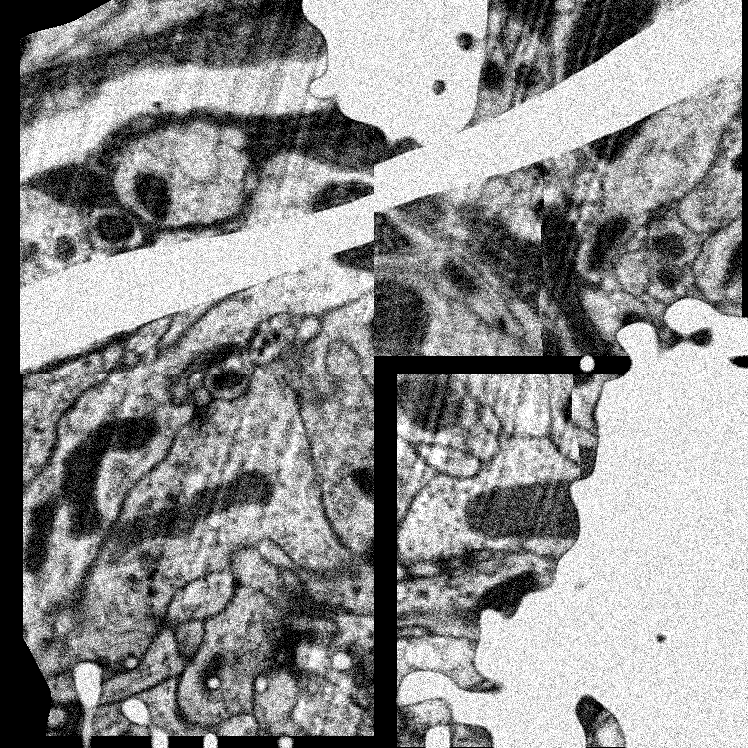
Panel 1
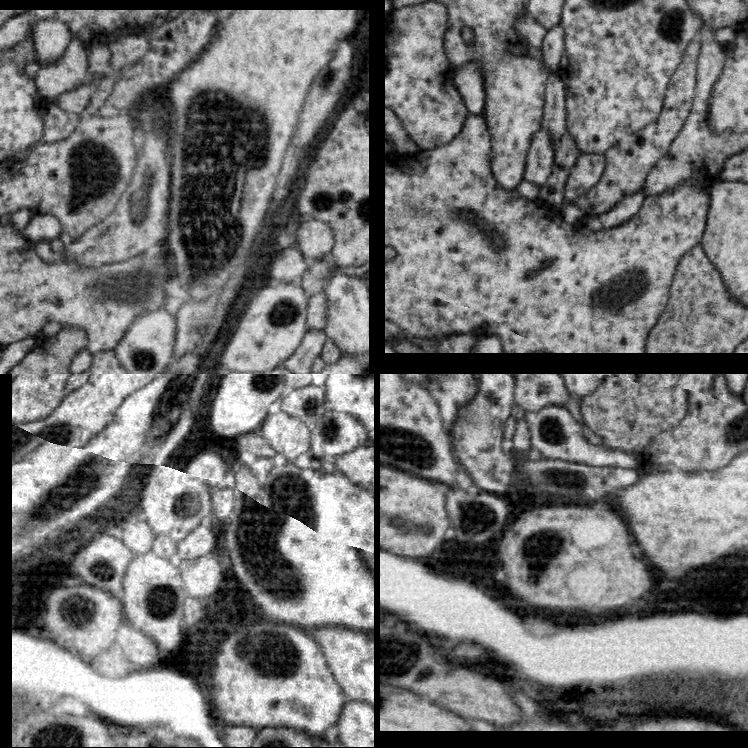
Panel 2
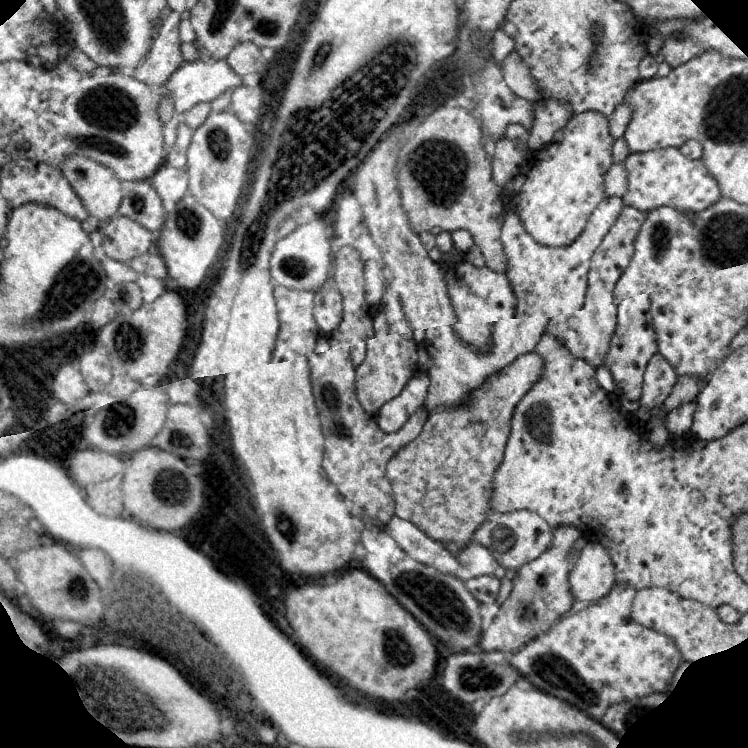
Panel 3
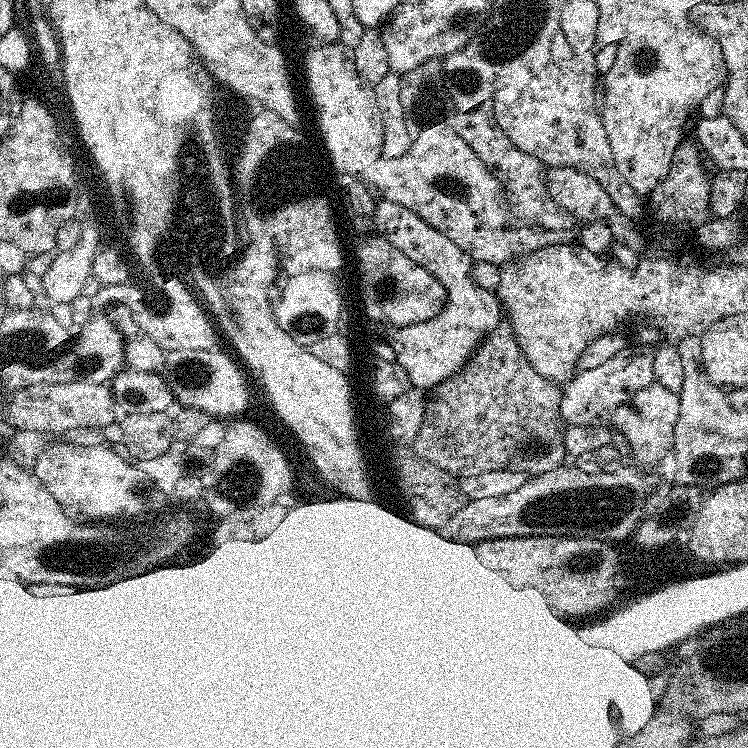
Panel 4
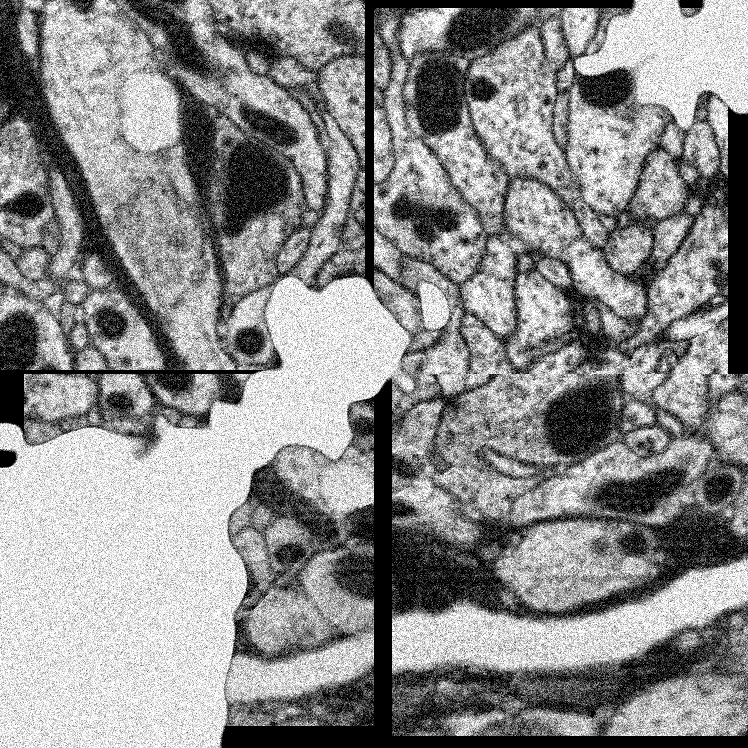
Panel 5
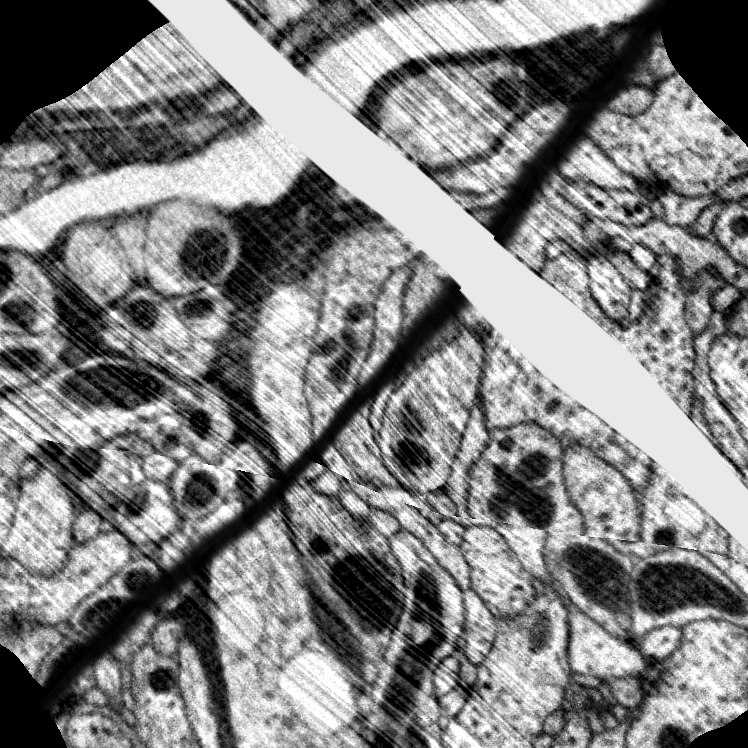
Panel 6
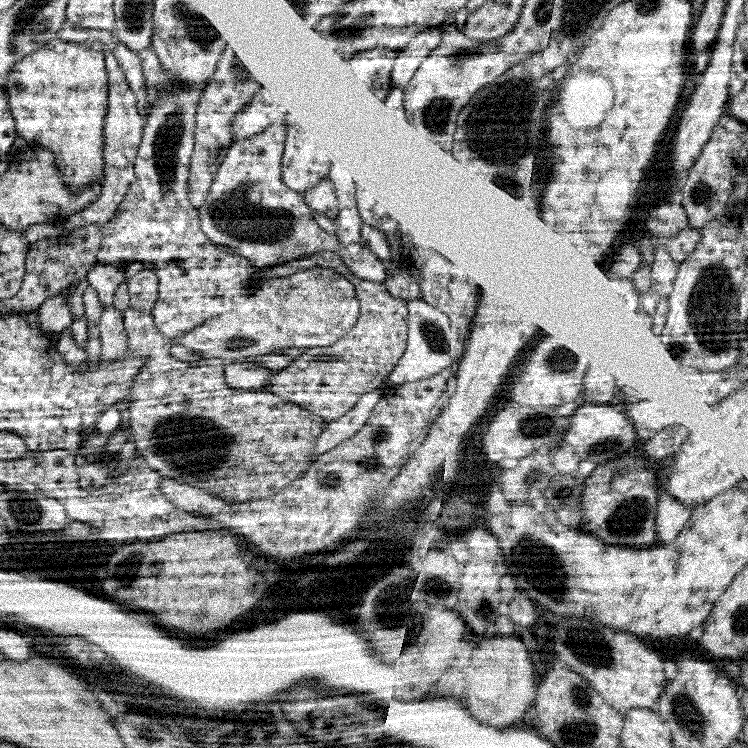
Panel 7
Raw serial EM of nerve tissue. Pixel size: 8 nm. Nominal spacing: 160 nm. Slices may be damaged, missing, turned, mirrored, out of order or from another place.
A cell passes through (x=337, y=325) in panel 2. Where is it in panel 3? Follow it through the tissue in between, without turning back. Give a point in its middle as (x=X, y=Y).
(x=194, y=81)

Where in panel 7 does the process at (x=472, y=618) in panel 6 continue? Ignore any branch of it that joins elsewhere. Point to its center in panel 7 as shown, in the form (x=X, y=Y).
(x=408, y=58)

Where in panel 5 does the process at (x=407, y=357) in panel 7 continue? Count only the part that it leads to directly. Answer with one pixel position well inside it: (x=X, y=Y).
(x=256, y=327)

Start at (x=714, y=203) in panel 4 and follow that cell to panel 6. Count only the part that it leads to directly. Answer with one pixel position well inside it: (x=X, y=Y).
(x=693, y=254)

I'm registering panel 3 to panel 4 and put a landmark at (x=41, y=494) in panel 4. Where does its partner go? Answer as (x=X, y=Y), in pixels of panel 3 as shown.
(x=10, y=217)

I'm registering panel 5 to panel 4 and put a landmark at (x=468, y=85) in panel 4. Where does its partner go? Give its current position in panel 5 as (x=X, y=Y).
(x=470, y=88)

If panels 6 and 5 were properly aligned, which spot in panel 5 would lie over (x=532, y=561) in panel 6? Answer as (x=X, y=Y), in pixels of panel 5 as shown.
(x=403, y=126)

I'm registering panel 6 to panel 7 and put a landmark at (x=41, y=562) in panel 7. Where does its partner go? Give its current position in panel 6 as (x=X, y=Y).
(x=589, y=54)

